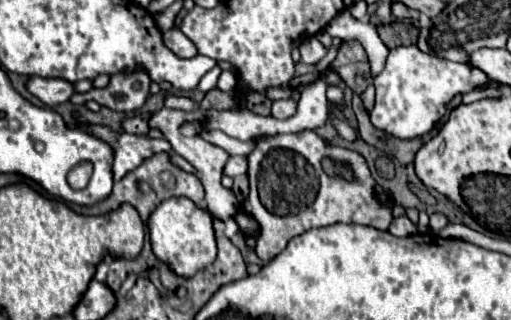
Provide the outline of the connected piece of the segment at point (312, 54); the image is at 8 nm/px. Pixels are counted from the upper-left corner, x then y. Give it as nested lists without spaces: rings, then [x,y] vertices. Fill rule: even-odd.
[[[308,38],[300,44],[300,54],[302,54],[302,62],[308,66],[316,66],[320,58],[324,58],[328,52],[328,48],[324,48],[316,38]]]

